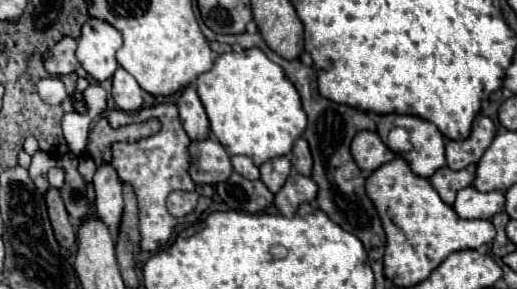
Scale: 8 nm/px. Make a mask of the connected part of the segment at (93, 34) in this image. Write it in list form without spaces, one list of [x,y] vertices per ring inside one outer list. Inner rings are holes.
[[[88,18],[82,26],[82,36],[78,38],[76,58],[80,66],[98,82],[112,78],[118,68],[116,50],[122,46],[122,36],[108,22],[98,18]]]

